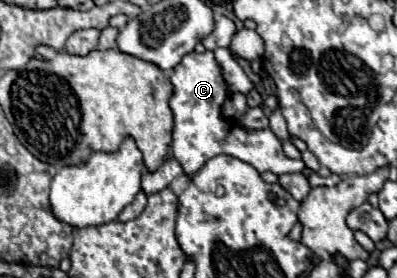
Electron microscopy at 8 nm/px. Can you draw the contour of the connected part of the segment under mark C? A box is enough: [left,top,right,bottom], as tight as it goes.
[171,52,305,176]

